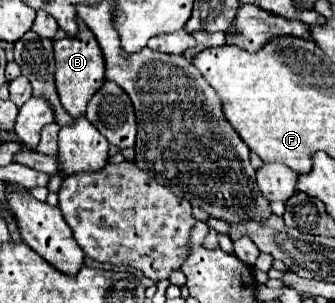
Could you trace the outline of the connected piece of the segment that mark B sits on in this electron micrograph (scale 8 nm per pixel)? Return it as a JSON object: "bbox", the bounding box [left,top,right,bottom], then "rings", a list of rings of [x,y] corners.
{"bbox":[55,20,105,118],"rings":[[[81,20],[77,24],[79,24],[79,34],[75,38],[63,38],[55,42],[55,60],[57,60],[55,84],[57,84],[57,92],[59,92],[63,108],[73,118],[85,116],[87,102],[105,82],[105,58],[99,48],[99,42],[95,34]]]}

